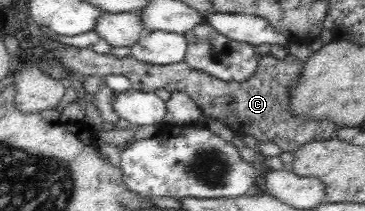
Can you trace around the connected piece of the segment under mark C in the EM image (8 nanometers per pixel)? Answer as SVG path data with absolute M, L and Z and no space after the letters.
M63 45L57 50L51 50L52 56L58 58L61 64L68 66L72 72L85 77L105 77L108 74L122 74L131 82L131 88L137 91L154 92L163 88L168 92L181 90L186 92L197 103L204 116L219 120L234 133L279 146L282 152L294 154L303 144L311 141L322 141L335 137L335 123L331 121L309 121L305 117L293 117L289 113L289 88L299 80L303 63L293 55L279 60L269 54L261 55L253 74L243 82L225 82L201 70L191 68L184 60L175 64L163 66L152 65L137 60L129 54L123 58L111 54L97 54L93 50L71 45Z

